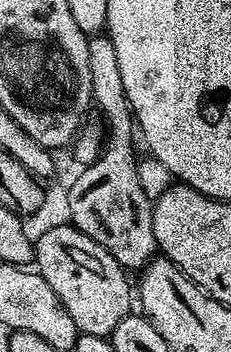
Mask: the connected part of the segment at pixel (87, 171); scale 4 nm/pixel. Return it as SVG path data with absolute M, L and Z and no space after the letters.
M88 37L89 46L89 70L93 72L93 92L91 97L94 105L99 106L107 126L111 129L111 139L106 139L105 145L99 153L99 158L91 165L84 165L76 176L75 183L66 191L69 196L71 211L70 225L76 226L89 240L97 240L113 260L128 272L142 271L143 267L156 257L157 247L153 236L153 205L152 199L145 196L145 188L141 188L141 180L137 180L137 153L135 154L135 142L131 137L136 137L137 123L131 113L131 105L125 96L125 84L121 84L121 67L117 65L117 51L114 50L110 37Z

